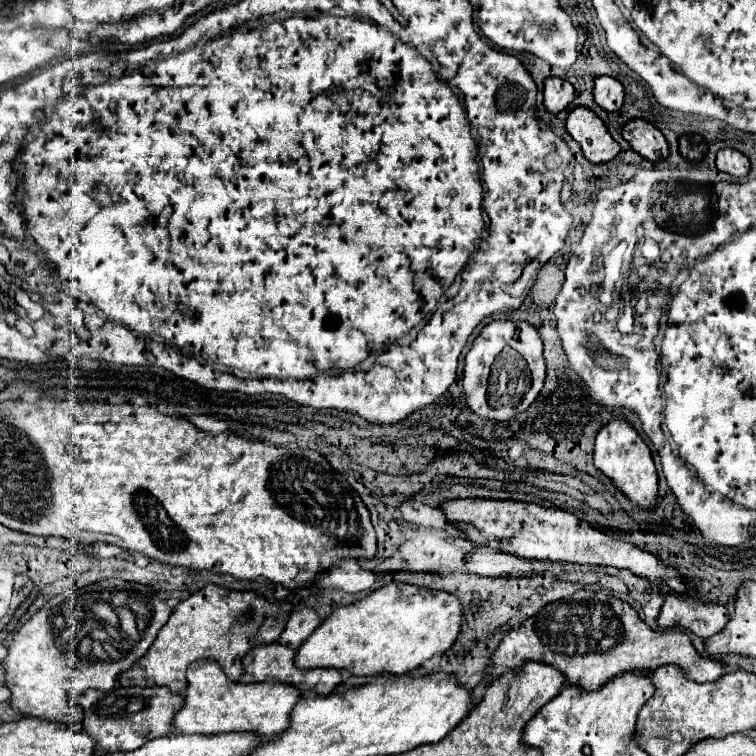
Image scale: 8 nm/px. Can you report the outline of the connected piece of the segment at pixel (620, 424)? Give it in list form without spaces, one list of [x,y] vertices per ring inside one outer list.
[[[613,418],[609,424],[601,426],[595,436],[595,466],[609,476],[615,486],[629,496],[639,506],[653,506],[657,500],[657,472],[651,458],[651,450],[637,430],[625,418]]]

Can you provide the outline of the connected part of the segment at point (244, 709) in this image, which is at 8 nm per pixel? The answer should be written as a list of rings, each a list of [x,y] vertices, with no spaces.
[[[197,660],[187,668],[189,686],[185,704],[175,714],[173,726],[183,734],[221,734],[221,732],[257,732],[261,736],[277,736],[289,728],[289,716],[299,702],[301,692],[289,684],[265,680],[265,684],[233,682],[221,672],[215,660]]]

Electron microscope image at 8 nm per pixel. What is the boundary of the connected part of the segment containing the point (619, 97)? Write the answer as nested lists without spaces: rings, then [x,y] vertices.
[[[597,76],[593,94],[595,102],[607,112],[619,110],[623,106],[623,84],[611,76]]]

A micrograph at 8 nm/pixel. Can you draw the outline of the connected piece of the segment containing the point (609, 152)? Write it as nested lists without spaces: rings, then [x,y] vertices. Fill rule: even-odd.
[[[577,106],[567,116],[567,132],[583,148],[583,154],[593,164],[609,162],[617,156],[619,144],[609,136],[603,120],[589,108]]]

